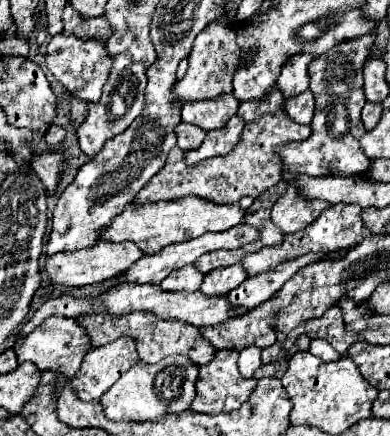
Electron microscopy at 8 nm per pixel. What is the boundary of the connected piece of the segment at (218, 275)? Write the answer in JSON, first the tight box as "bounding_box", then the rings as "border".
{"bounding_box":[201,264,247,296],"border":[[[241,264],[217,268],[209,274],[205,274],[205,280],[201,284],[201,294],[205,296],[225,296],[229,290],[237,288],[247,278]]]}

